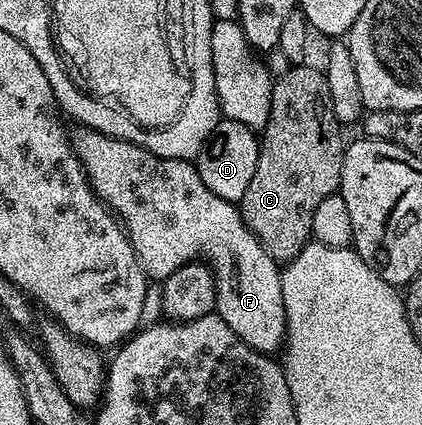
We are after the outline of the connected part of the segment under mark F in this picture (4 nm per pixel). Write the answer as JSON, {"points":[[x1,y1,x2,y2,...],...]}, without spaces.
{"points":[[80,125,75,129,77,131,73,130,70,135,72,148,88,175,88,183,118,216,145,276,152,281,163,281,170,277,170,273,174,273,174,269,197,262,203,257,216,277,215,314,226,321,226,325,230,325,230,329,234,329,234,333,238,333,238,337,246,341,246,345,256,351,279,352,286,342,288,326,282,301,281,268,260,244,258,237,254,237,254,233,240,216,239,206,218,197,218,193,210,193,195,162,187,159,163,159,144,147,139,147,137,143,115,139,113,135,96,131,93,127]]}

